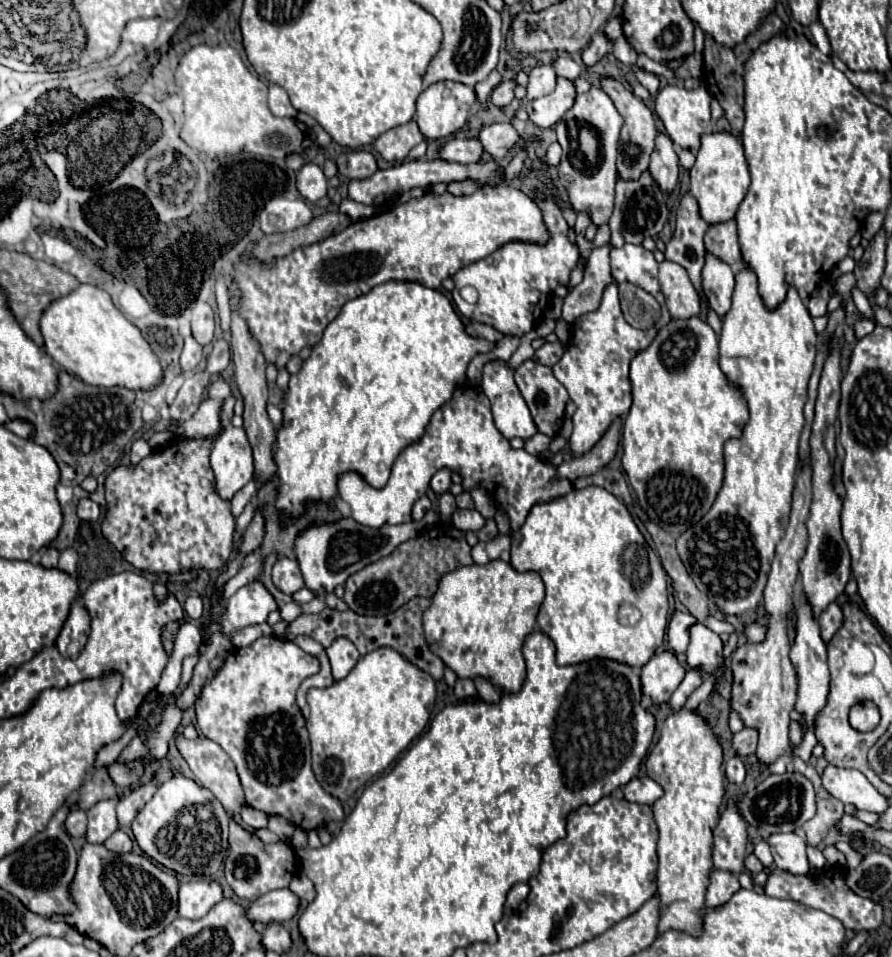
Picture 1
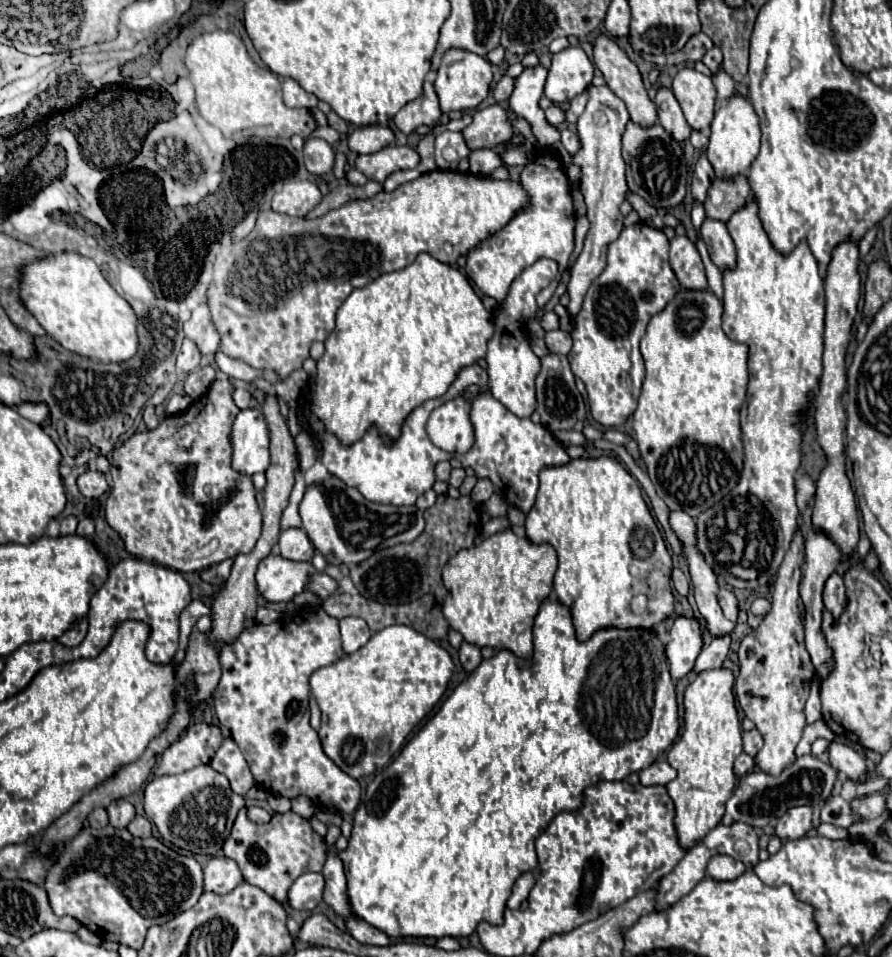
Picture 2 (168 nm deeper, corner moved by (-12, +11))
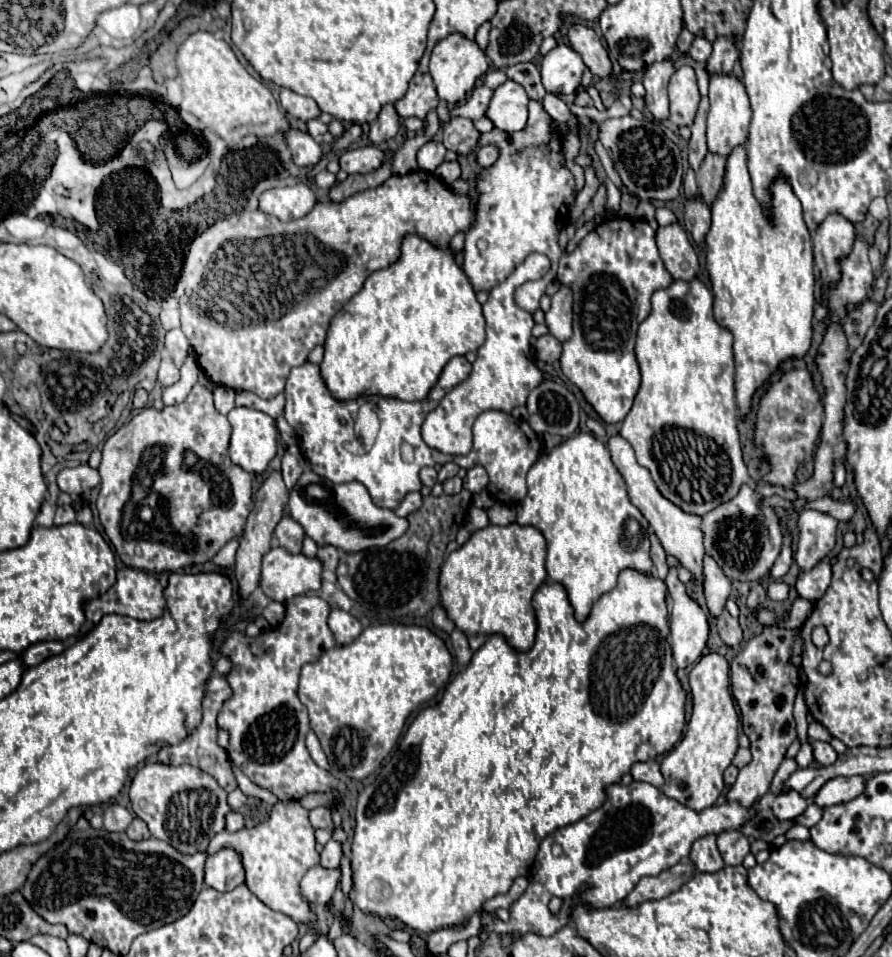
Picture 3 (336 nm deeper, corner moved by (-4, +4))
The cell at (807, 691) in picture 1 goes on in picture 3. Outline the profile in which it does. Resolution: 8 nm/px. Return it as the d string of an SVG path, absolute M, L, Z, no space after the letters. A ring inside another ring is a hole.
M802 510L798 520L798 548L796 548L796 562L802 570L810 570L816 566L836 542L836 524L838 520L830 514L818 510Z

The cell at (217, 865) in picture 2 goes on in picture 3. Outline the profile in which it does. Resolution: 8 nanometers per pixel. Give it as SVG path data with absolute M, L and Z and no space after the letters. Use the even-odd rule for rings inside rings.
M222 848L206 860L206 884L220 892L234 890L244 882L242 858L234 848Z

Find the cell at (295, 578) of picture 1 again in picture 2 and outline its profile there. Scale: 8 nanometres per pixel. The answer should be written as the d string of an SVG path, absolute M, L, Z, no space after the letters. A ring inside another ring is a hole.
M286 529L280 533L280 551L290 561L312 561L314 545L310 543L304 529Z

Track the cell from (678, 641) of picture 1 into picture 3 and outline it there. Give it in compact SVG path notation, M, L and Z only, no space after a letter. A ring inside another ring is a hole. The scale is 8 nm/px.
M650 532L650 558L654 562L654 568L656 568L656 574L664 580L666 574L668 574L668 566L666 566L666 552L662 548L662 544L658 542L656 534Z

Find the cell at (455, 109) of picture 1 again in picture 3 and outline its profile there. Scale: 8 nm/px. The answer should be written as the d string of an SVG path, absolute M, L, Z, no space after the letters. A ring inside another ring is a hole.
M462 34L446 36L442 42L438 42L438 46L434 46L430 56L430 76L434 78L440 100L448 104L462 102L472 92L476 80L482 74L486 74L486 70L488 70L488 58L484 50L480 50L476 40L462 38Z

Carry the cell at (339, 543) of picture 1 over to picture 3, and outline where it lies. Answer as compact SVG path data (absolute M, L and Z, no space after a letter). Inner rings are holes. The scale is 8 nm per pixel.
M310 468L302 472L296 486L290 490L290 516L302 524L306 536L310 536L318 546L332 544L342 552L360 552L372 546L386 546L388 542L400 538L408 520L396 516L388 508L380 508L372 502L368 490L360 482L334 484L328 478L314 474Z

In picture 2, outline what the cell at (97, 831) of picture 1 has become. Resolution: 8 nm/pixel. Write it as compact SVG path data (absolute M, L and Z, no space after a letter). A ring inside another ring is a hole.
M116 799L108 807L108 819L112 827L126 827L134 819L134 807L126 799Z

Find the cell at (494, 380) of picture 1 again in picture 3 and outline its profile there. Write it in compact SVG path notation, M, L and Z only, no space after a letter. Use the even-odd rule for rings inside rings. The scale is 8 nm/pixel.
M530 254L526 262L522 262L522 266L518 266L504 282L490 290L488 302L482 306L486 318L486 342L478 348L478 358L472 364L470 378L448 392L438 408L434 408L422 424L422 438L430 448L454 456L468 454L468 432L472 430L472 424L480 412L492 408L510 412L514 406L526 404L530 390L534 390L542 382L542 372L536 366L534 350L530 346L530 330L534 326L534 320L530 312L516 306L514 290L528 280L542 278L548 268L550 260L544 254Z

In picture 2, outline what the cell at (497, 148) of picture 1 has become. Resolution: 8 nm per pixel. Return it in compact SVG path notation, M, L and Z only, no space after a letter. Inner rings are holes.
M492 105L474 113L472 125L462 129L462 135L470 149L492 147L496 143L508 141L514 135L508 111L502 105Z

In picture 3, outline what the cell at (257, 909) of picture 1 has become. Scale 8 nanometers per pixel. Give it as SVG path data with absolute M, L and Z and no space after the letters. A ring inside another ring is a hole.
M320 864L312 866L306 876L302 878L302 896L310 902L310 904L326 904L330 902L334 890L338 888L342 870L334 868L334 870L326 870Z

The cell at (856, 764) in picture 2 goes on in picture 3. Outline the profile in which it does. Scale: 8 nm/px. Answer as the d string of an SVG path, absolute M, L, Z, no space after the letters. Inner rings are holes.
M816 740L816 742L810 742L810 746L812 746L812 752L814 752L814 760L820 762L822 766L830 766L830 764L836 762L838 754L834 752L834 748L828 742L818 742Z

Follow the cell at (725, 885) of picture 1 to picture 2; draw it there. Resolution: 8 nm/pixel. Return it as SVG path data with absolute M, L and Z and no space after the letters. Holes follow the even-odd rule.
M714 855L708 863L708 877L718 879L718 881L730 881L730 879L738 879L738 875L742 875L746 871L742 861L736 861L728 855Z

